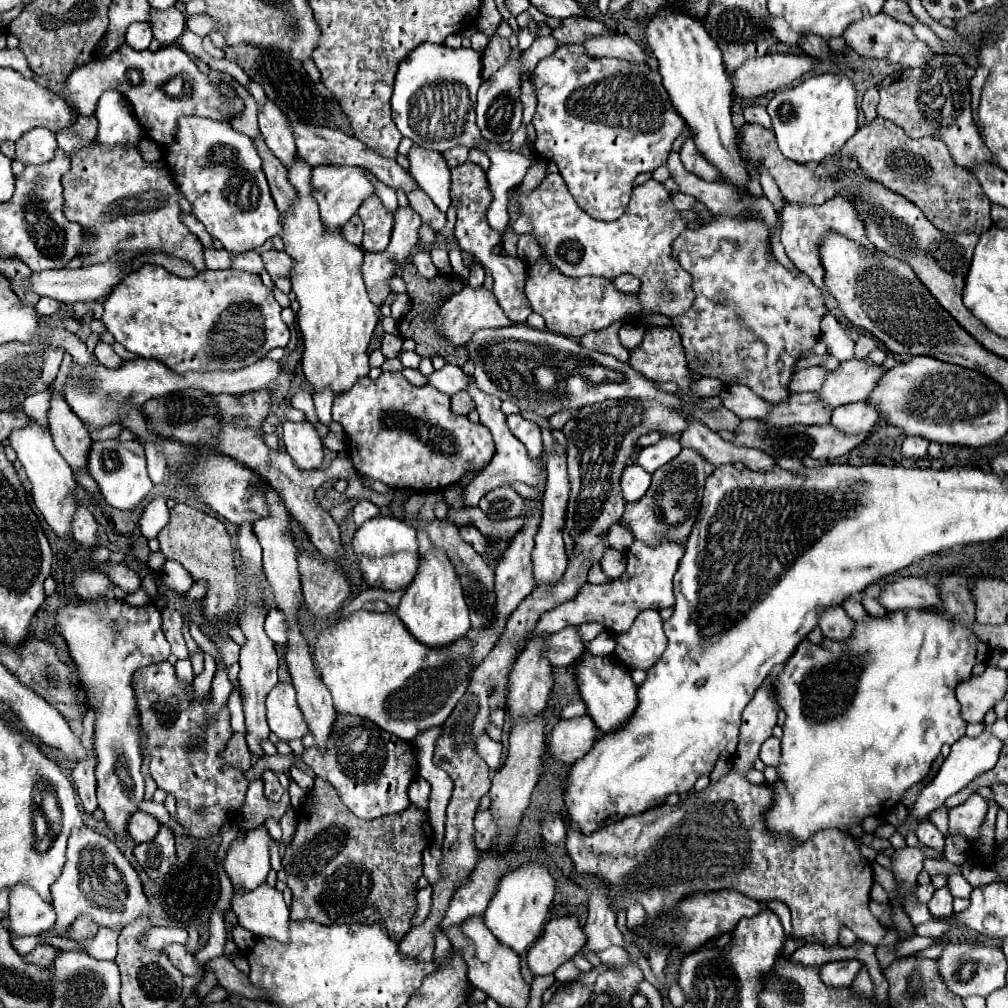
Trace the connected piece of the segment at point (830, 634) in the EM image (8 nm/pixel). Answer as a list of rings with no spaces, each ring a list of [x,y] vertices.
[[[826,606],[818,612],[818,628],[826,638],[842,640],[852,634],[852,620],[840,606]]]

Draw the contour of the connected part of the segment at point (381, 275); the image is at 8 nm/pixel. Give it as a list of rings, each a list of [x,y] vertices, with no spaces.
[[[398,208],[394,212],[394,230],[392,230],[392,240],[388,244],[388,248],[384,252],[366,252],[364,254],[364,262],[360,266],[368,294],[372,304],[376,304],[378,308],[384,304],[384,300],[388,298],[390,290],[390,280],[396,276],[396,270],[408,262],[412,248],[418,244],[418,228],[420,228],[420,216],[412,210],[412,208]]]

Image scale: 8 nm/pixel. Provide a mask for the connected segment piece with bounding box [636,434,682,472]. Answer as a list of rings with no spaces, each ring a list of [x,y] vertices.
[[[668,434],[668,436],[662,436],[662,440],[658,444],[642,448],[640,454],[638,454],[638,458],[636,458],[636,464],[640,464],[642,468],[646,468],[648,472],[654,472],[656,468],[664,466],[674,456],[678,456],[680,450],[682,450],[682,446],[680,446],[678,436]]]

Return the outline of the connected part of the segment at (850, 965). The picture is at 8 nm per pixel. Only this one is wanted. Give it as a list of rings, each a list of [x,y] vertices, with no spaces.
[[[838,960],[838,962],[828,962],[826,966],[820,968],[822,980],[830,986],[850,986],[860,970],[862,962],[858,960]]]

